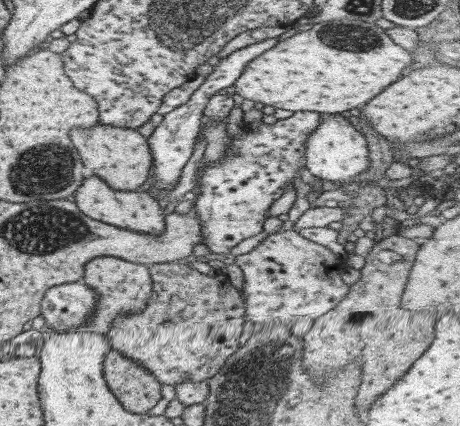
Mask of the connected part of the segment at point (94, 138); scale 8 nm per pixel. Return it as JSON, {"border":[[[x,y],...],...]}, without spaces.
{"border":[[[96,123],[87,130],[69,132],[69,138],[79,152],[85,173],[101,178],[113,191],[137,191],[147,180],[152,159],[146,139],[136,130],[105,127]]]}

